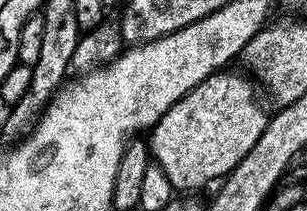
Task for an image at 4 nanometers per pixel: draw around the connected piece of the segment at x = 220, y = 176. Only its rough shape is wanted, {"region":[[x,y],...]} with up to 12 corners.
{"region":[[248,74],[209,75],[147,142],[174,192],[224,180],[269,115]]}

